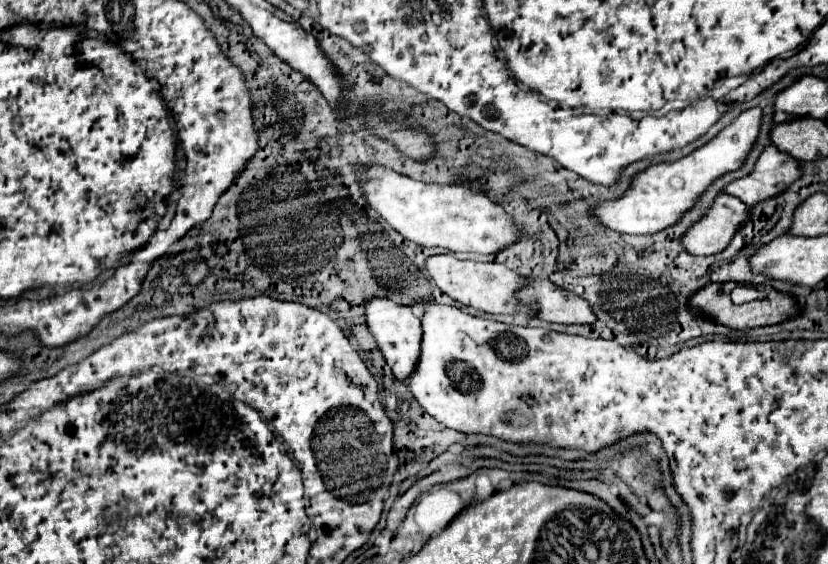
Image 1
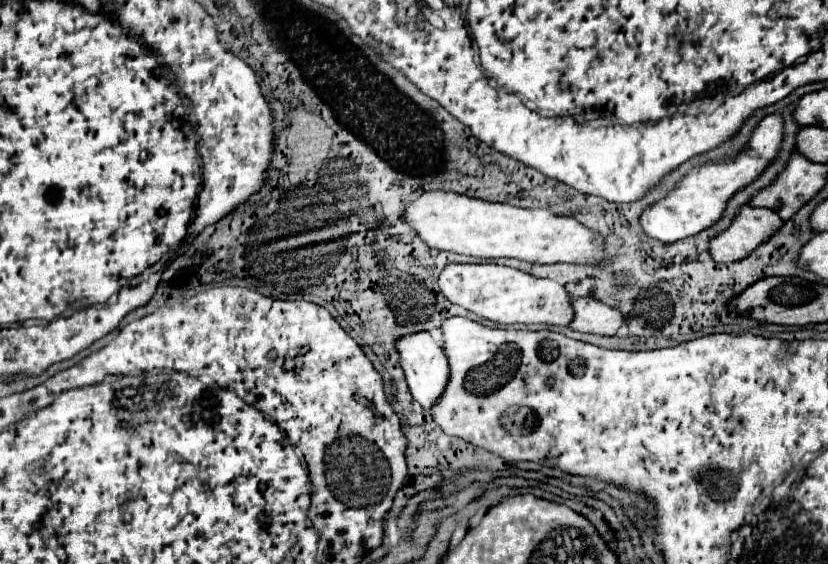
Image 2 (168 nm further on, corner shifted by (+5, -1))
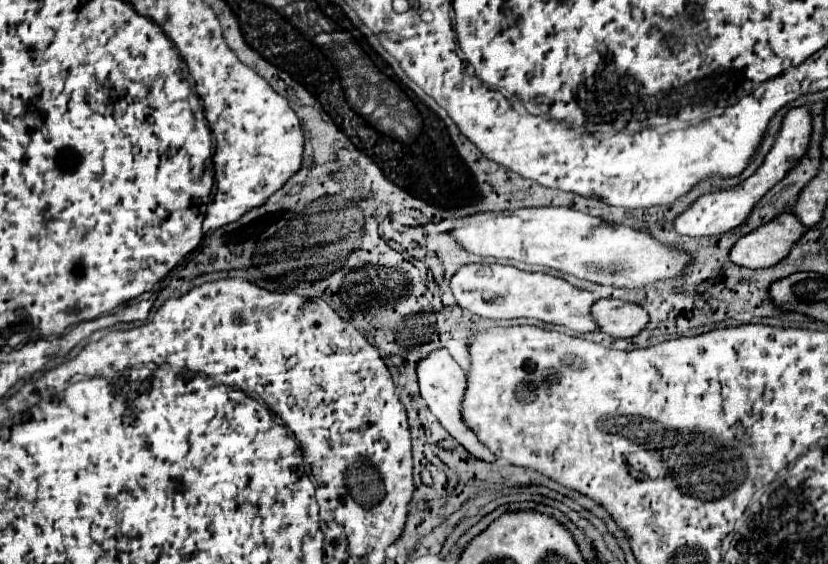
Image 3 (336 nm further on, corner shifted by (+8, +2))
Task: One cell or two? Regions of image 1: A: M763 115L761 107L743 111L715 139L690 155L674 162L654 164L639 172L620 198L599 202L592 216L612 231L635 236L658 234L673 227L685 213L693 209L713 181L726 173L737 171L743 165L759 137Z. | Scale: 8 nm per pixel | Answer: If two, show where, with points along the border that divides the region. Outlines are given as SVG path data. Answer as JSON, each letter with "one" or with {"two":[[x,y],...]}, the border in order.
{"A":"one"}

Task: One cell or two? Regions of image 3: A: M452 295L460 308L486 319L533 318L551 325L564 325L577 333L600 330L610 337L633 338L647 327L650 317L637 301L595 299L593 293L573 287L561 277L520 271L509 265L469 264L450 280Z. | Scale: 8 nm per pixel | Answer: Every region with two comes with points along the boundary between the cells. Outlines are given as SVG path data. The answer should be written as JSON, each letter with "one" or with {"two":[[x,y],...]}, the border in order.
{"A":{"two":[[597,301],[592,305],[590,314],[599,329]]}}

